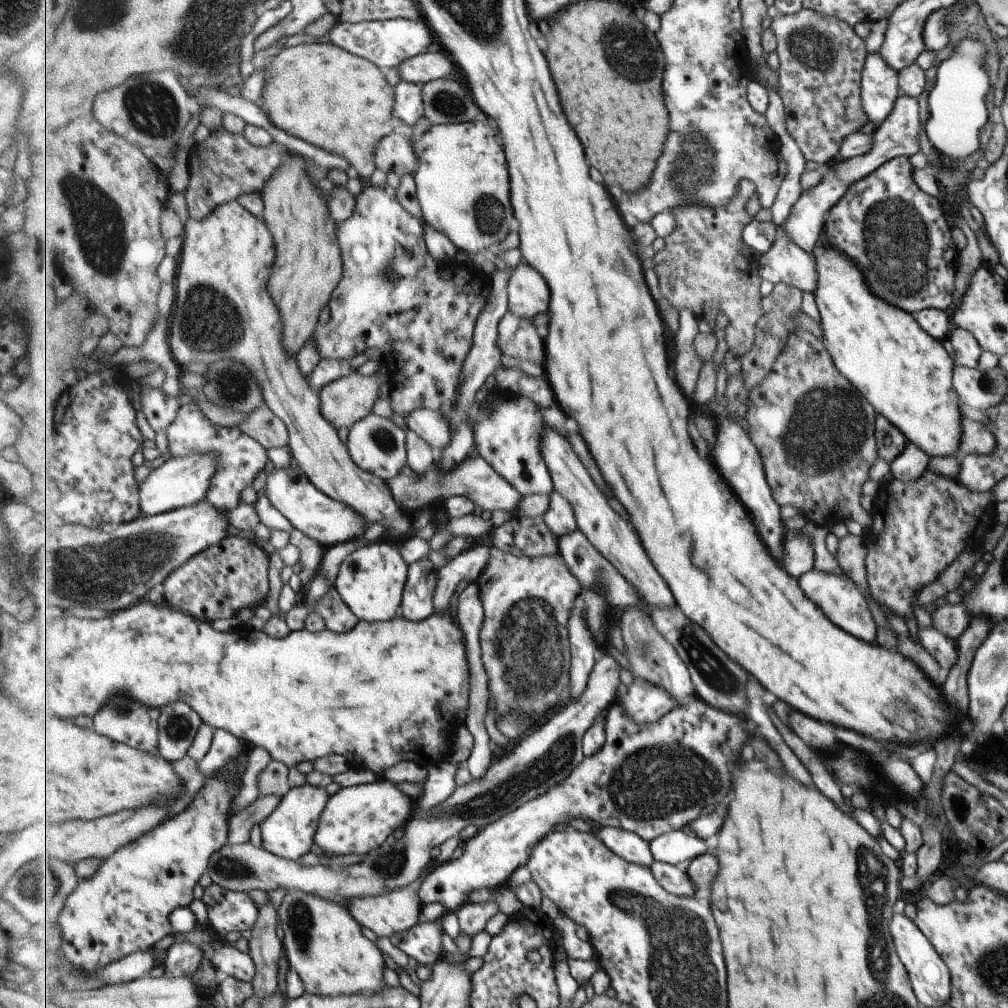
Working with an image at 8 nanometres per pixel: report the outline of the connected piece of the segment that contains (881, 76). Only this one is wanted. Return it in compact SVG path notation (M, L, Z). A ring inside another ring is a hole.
M879 52L866 54L861 78L862 108L867 121L878 125L893 108L899 95L898 72L891 70L879 56Z

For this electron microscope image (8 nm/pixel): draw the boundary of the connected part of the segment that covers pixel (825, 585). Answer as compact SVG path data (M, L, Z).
M811 569L799 578L799 584L803 584L803 594L809 600L815 600L815 604L819 604L819 608L823 608L823 612L827 612L827 616L831 616L831 620L839 624L839 628L843 628L845 632L851 632L851 636L859 636L861 640L873 642L876 636L876 626L869 612L868 601L849 576L844 573Z

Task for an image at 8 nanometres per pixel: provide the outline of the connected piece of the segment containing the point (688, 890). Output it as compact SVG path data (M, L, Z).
M654 859L652 869L654 870L655 878L667 892L679 897L699 895L697 886L693 884L691 876L681 867Z

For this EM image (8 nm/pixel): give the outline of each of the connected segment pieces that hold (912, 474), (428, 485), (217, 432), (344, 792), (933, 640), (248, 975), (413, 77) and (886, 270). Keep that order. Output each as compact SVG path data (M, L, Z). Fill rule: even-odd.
M906 440L903 450L889 463L893 479L917 480L926 470L928 458L929 456L921 448L913 446L909 440Z
M480 454L469 457L465 462L457 464L453 470L441 470L436 465L427 470L425 474L417 476L408 464L393 480L387 483L394 492L395 500L403 504L409 512L419 513L429 510L438 500L447 500L452 496L467 496L471 498L482 510L503 510L515 513L523 497L489 464Z
M193 402L182 406L174 423L166 430L168 438L168 448L170 455L176 456L193 456L193 454L217 454L219 456L219 472L210 485L210 491L207 492L208 501L215 505L223 512L233 512L243 503L240 502L241 492L247 486L252 486L253 478L260 472L267 474L270 469L270 458L268 450L257 442L252 436L245 434L243 430L237 427L218 427L213 424L202 412L201 405Z
M378 778L372 783L354 785L352 787L341 787L341 792L331 795L321 818L319 818L319 828L315 835L314 842L321 846L327 855L343 854L369 854L387 844L387 838L393 836L399 830L399 826L411 824L411 816L415 816L416 802L413 797L406 796L396 783L385 778Z
M917 627L917 634L919 634L917 640L921 642L921 646L939 662L941 670L956 667L955 660L957 660L959 652L957 652L955 639L949 638L932 628Z
M229 943L210 952L208 956L217 970L217 980L221 983L227 977L233 977L253 984L255 976L258 975L258 965L255 964L254 957L250 953L233 948Z
M437 52L437 54L423 54L423 56L414 56L407 59L399 67L399 72L403 72L403 80L410 84L425 84L439 78L449 78L455 66L451 60Z
M896 156L849 184L826 212L821 233L827 246L839 248L839 252L845 252L864 274L867 272L867 288L871 288L871 294L877 298L899 306L905 312L925 308L947 311L953 294L953 275L959 250L951 240L951 225L940 200L919 190L911 178L912 169L909 157Z

